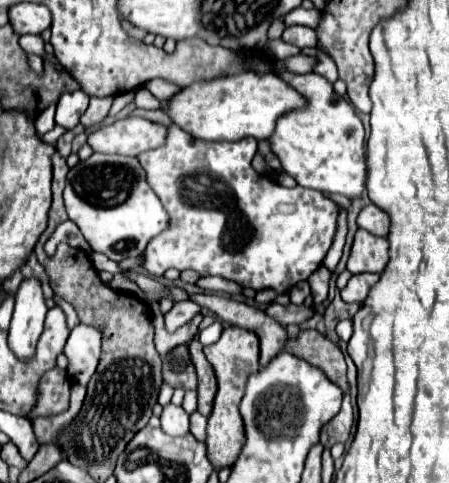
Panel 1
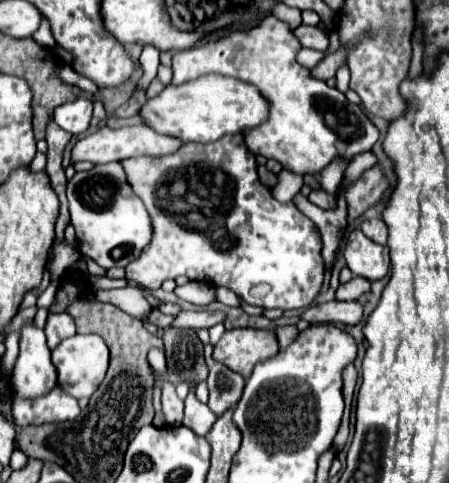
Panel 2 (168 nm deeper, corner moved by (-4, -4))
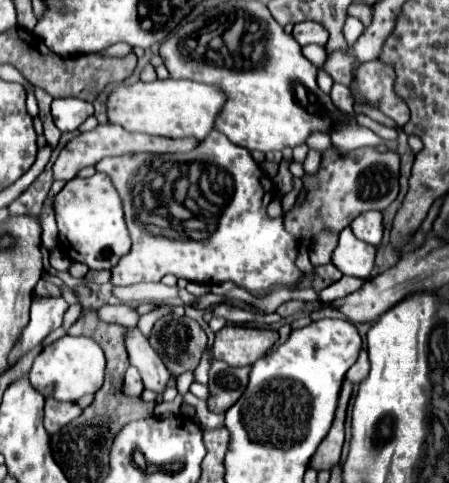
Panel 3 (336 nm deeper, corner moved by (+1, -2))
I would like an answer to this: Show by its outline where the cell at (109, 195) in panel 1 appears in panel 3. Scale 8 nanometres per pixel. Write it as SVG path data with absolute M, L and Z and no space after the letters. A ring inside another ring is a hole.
M96 172L90 178L76 176L56 196L54 212L58 224L58 246L70 260L84 262L90 270L110 270L124 254L128 254L130 236L126 230L122 204L106 174Z

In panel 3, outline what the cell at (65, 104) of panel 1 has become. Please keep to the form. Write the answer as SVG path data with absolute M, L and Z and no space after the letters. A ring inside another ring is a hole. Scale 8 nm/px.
M58 98L52 102L52 118L60 132L76 130L88 116L92 116L94 108L90 102L76 98Z

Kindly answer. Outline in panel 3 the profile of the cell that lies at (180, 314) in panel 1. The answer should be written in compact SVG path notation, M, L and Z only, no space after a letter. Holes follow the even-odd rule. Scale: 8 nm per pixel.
M116 304L116 306L102 306L96 310L98 318L104 322L114 322L122 326L136 326L138 314L132 304Z

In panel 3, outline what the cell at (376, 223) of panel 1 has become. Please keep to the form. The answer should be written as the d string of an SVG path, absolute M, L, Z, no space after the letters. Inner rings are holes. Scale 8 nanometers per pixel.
M378 210L364 212L350 224L350 228L356 234L356 238L378 246L384 236L384 216Z

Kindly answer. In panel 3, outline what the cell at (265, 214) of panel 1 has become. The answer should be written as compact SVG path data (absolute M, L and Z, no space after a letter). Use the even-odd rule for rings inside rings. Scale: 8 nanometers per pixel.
M212 130L208 138L204 138L200 146L188 154L122 154L104 158L94 168L112 180L118 196L122 198L126 226L132 238L132 250L110 270L110 284L130 286L140 282L160 282L162 276L174 274L178 278L186 278L188 282L208 286L234 282L236 286L254 292L268 292L276 284L288 286L288 290L296 288L302 276L294 264L298 256L298 242L286 232L282 218L272 220L266 214L266 206L272 200L268 196L268 186L272 186L272 180L262 176L260 166L252 160L248 150L232 144L228 138L224 138L224 134ZM178 180L186 182L186 194L180 204L190 212L190 218L176 218L170 210L172 200L176 200L174 188Z

